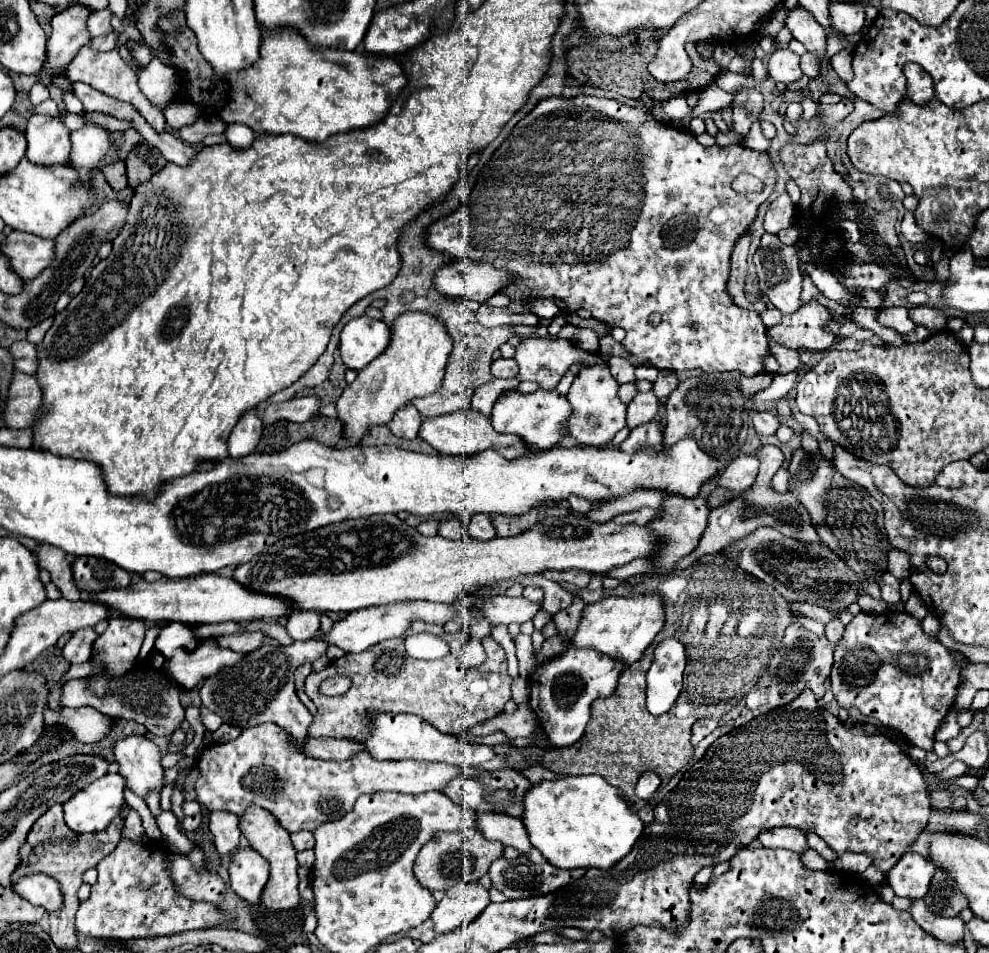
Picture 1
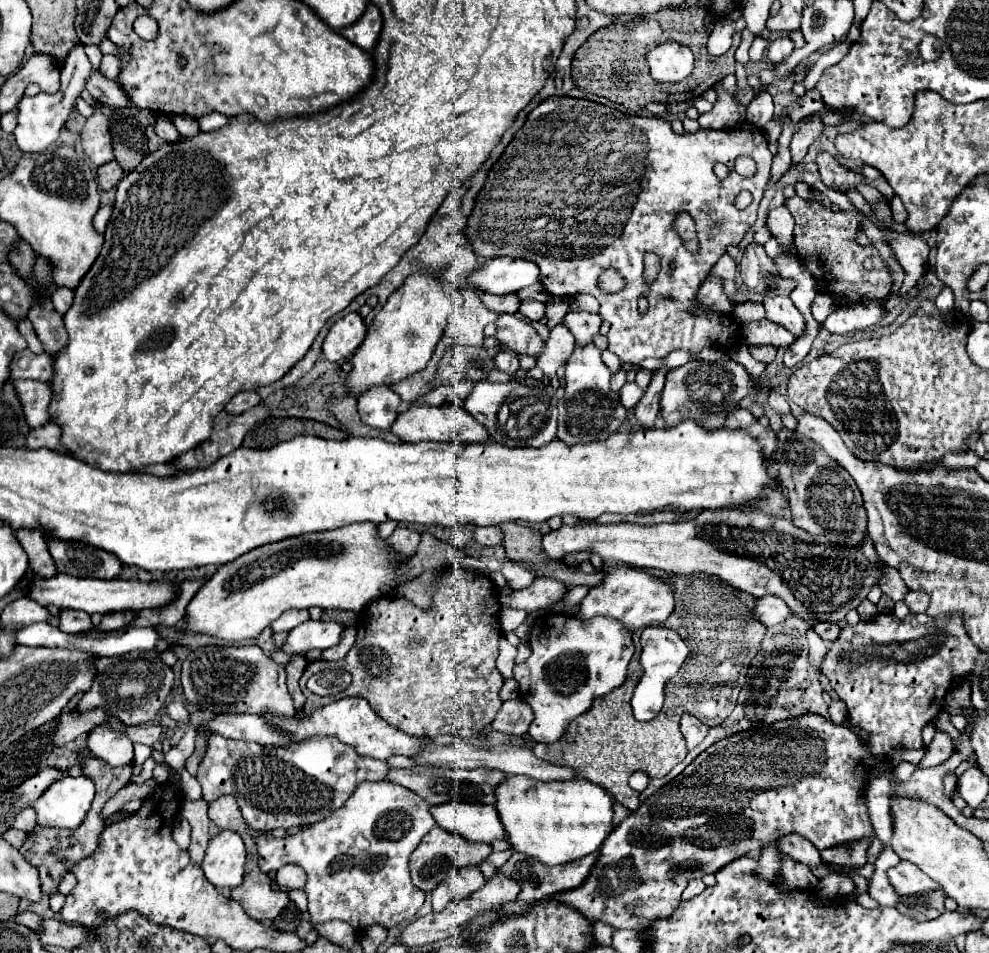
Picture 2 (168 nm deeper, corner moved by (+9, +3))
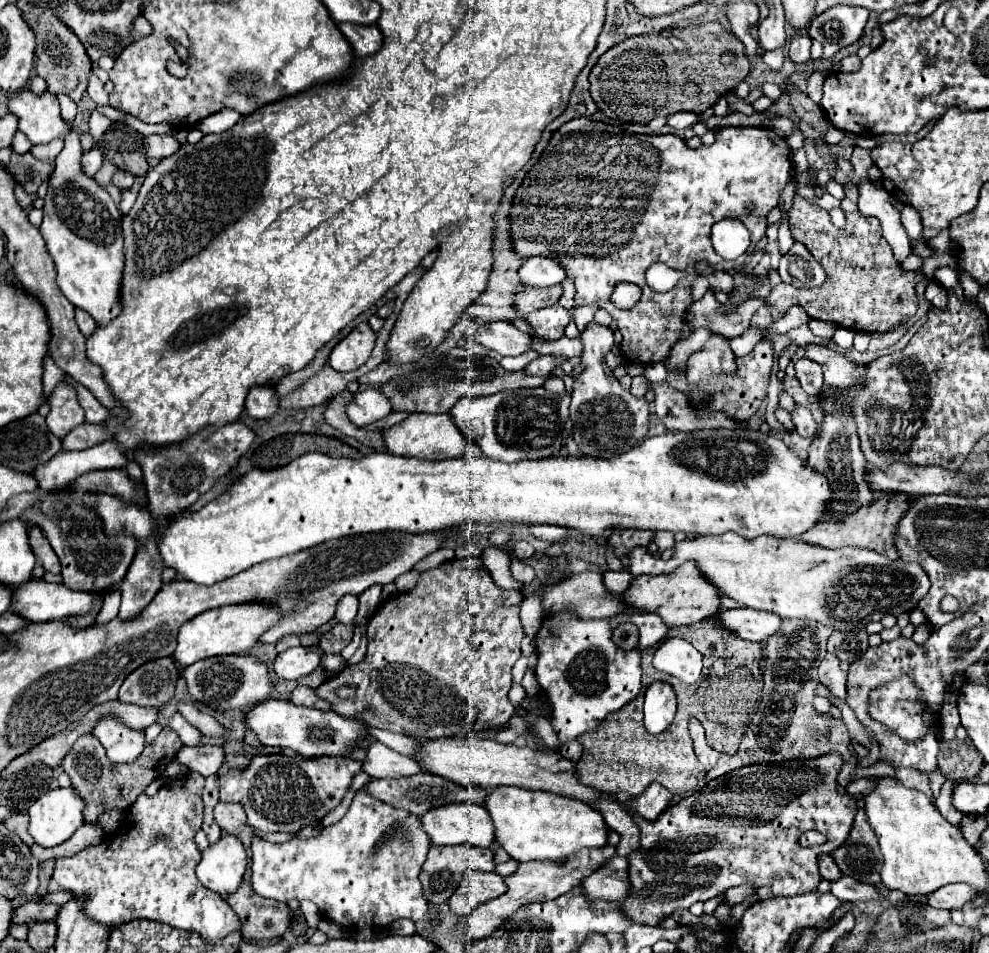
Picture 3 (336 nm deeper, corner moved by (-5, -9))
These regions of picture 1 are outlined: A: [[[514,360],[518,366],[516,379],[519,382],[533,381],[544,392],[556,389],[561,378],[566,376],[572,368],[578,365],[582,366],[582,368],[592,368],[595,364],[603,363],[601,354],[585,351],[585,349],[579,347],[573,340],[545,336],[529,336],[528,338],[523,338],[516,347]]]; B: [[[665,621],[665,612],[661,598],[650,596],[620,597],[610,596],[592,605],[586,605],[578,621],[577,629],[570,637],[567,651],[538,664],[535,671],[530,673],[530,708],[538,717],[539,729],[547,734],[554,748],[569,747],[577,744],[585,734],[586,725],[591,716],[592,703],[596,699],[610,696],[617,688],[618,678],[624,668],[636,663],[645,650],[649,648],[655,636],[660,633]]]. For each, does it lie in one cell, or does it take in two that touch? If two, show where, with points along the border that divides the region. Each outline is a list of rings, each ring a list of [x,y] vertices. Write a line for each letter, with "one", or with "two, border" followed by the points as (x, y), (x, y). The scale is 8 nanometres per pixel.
A: one
B: two, border (570, 646), (572, 645), (577, 648), (592, 647), (616, 660), (624, 667)

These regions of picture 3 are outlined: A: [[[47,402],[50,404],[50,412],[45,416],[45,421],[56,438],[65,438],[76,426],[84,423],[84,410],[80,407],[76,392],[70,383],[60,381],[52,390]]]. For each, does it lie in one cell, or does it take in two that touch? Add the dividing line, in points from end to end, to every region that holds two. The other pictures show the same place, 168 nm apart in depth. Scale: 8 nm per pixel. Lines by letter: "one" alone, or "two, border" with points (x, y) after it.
A: one

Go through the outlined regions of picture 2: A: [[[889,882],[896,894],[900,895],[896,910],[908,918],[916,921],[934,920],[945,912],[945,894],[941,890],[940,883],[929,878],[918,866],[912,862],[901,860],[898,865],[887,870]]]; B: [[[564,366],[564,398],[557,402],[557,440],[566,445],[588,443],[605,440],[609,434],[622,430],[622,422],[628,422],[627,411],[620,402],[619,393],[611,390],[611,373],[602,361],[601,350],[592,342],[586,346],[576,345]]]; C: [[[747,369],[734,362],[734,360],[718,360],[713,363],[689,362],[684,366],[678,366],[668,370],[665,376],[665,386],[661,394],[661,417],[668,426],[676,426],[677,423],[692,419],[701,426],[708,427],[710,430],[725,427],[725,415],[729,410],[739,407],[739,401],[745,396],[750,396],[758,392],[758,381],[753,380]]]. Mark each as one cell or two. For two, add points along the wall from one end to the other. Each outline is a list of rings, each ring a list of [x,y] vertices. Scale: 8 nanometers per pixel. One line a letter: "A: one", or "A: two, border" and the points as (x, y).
A: two, border (940, 890), (930, 889), (900, 896)
B: one
C: one

